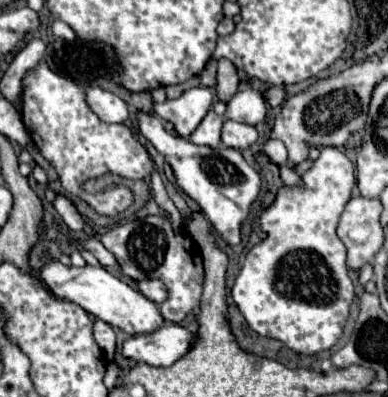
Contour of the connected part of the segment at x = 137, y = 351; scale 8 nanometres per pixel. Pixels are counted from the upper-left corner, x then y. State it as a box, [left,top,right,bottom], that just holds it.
[123,321,197,367]

